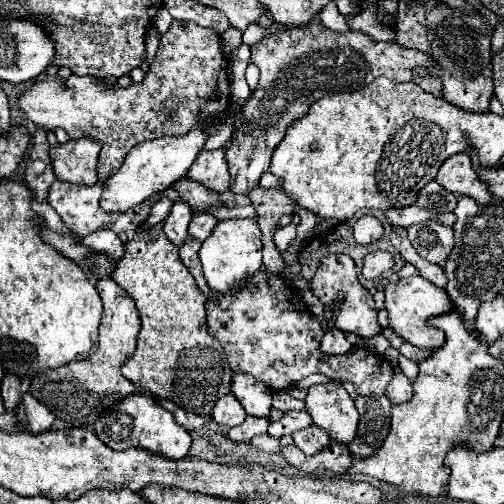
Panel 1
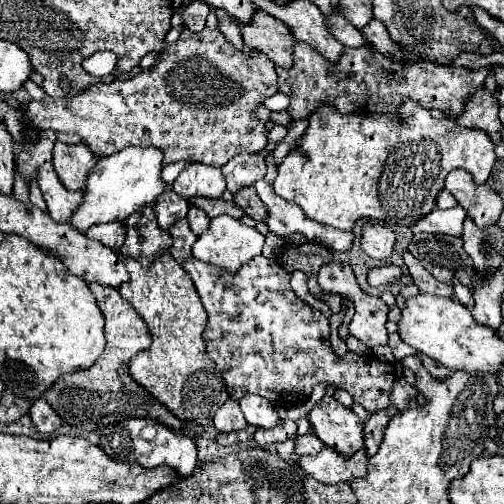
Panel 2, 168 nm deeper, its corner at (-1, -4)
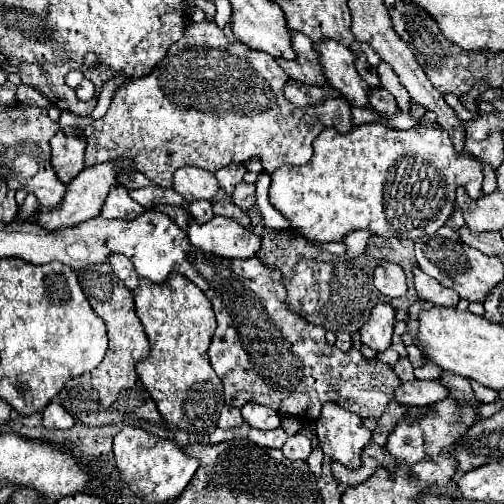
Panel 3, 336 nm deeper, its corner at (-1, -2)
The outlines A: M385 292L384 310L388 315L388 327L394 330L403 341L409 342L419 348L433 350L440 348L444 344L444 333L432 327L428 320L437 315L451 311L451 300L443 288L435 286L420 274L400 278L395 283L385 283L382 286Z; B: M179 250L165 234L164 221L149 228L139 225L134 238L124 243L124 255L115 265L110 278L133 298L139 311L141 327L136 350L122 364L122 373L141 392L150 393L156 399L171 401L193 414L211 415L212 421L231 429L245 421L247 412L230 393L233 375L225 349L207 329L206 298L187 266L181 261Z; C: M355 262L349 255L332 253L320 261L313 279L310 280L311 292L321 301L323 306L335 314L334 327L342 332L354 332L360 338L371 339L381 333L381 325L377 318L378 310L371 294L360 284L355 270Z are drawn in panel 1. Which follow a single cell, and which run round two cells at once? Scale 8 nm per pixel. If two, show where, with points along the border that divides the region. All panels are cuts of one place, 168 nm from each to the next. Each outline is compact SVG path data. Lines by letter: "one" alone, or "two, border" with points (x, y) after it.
A: one
B: two, border (229, 393), (222, 395), (214, 403), (210, 414)
C: one

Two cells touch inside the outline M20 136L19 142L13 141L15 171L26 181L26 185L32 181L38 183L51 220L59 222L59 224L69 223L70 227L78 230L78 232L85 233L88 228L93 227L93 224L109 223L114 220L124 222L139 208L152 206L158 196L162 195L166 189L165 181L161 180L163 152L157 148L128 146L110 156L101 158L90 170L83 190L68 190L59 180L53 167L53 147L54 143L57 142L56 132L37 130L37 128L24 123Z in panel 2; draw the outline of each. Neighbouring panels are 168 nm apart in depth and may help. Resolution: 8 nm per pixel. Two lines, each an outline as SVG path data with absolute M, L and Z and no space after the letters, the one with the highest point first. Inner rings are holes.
M24 123L20 131L20 141L13 141L13 153L15 171L22 176L26 185L32 181L38 183L42 196L47 205L47 212L50 219L59 224L66 224L75 208L78 208L83 199L83 190L68 190L59 180L53 167L53 147L56 143L56 132L50 130L37 130Z
M128 146L96 161L83 189L83 199L70 216L70 227L85 233L93 224L125 221L139 208L152 206L166 189L161 180L163 152L157 148Z

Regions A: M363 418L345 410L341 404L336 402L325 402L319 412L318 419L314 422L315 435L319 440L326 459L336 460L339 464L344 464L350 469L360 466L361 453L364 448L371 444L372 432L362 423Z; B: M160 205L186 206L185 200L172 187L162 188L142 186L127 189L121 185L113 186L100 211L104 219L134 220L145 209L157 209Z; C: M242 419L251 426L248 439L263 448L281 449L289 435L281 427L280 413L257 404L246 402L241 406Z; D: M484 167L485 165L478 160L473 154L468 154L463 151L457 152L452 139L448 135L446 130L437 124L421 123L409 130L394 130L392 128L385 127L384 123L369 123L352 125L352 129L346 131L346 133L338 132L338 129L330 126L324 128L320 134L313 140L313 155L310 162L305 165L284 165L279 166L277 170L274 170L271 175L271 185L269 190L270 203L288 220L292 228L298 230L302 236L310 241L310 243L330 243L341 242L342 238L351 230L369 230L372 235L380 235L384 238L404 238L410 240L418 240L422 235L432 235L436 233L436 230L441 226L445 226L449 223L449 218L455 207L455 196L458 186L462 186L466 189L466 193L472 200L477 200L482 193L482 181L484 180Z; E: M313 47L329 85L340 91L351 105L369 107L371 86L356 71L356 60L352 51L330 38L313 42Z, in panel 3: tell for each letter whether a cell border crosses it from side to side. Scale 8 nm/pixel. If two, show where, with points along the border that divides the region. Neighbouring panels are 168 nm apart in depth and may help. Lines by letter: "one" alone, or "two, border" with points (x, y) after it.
A: one
B: two, border (129, 189), (129, 195), (145, 208)
C: two, border (280, 427), (273, 429), (251, 428)
D: one
E: one

